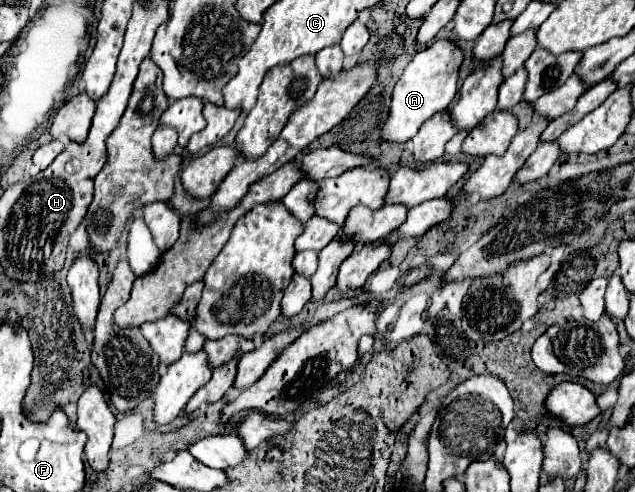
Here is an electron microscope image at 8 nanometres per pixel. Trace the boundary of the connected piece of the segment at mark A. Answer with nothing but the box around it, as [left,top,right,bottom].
[382,40,462,144]

